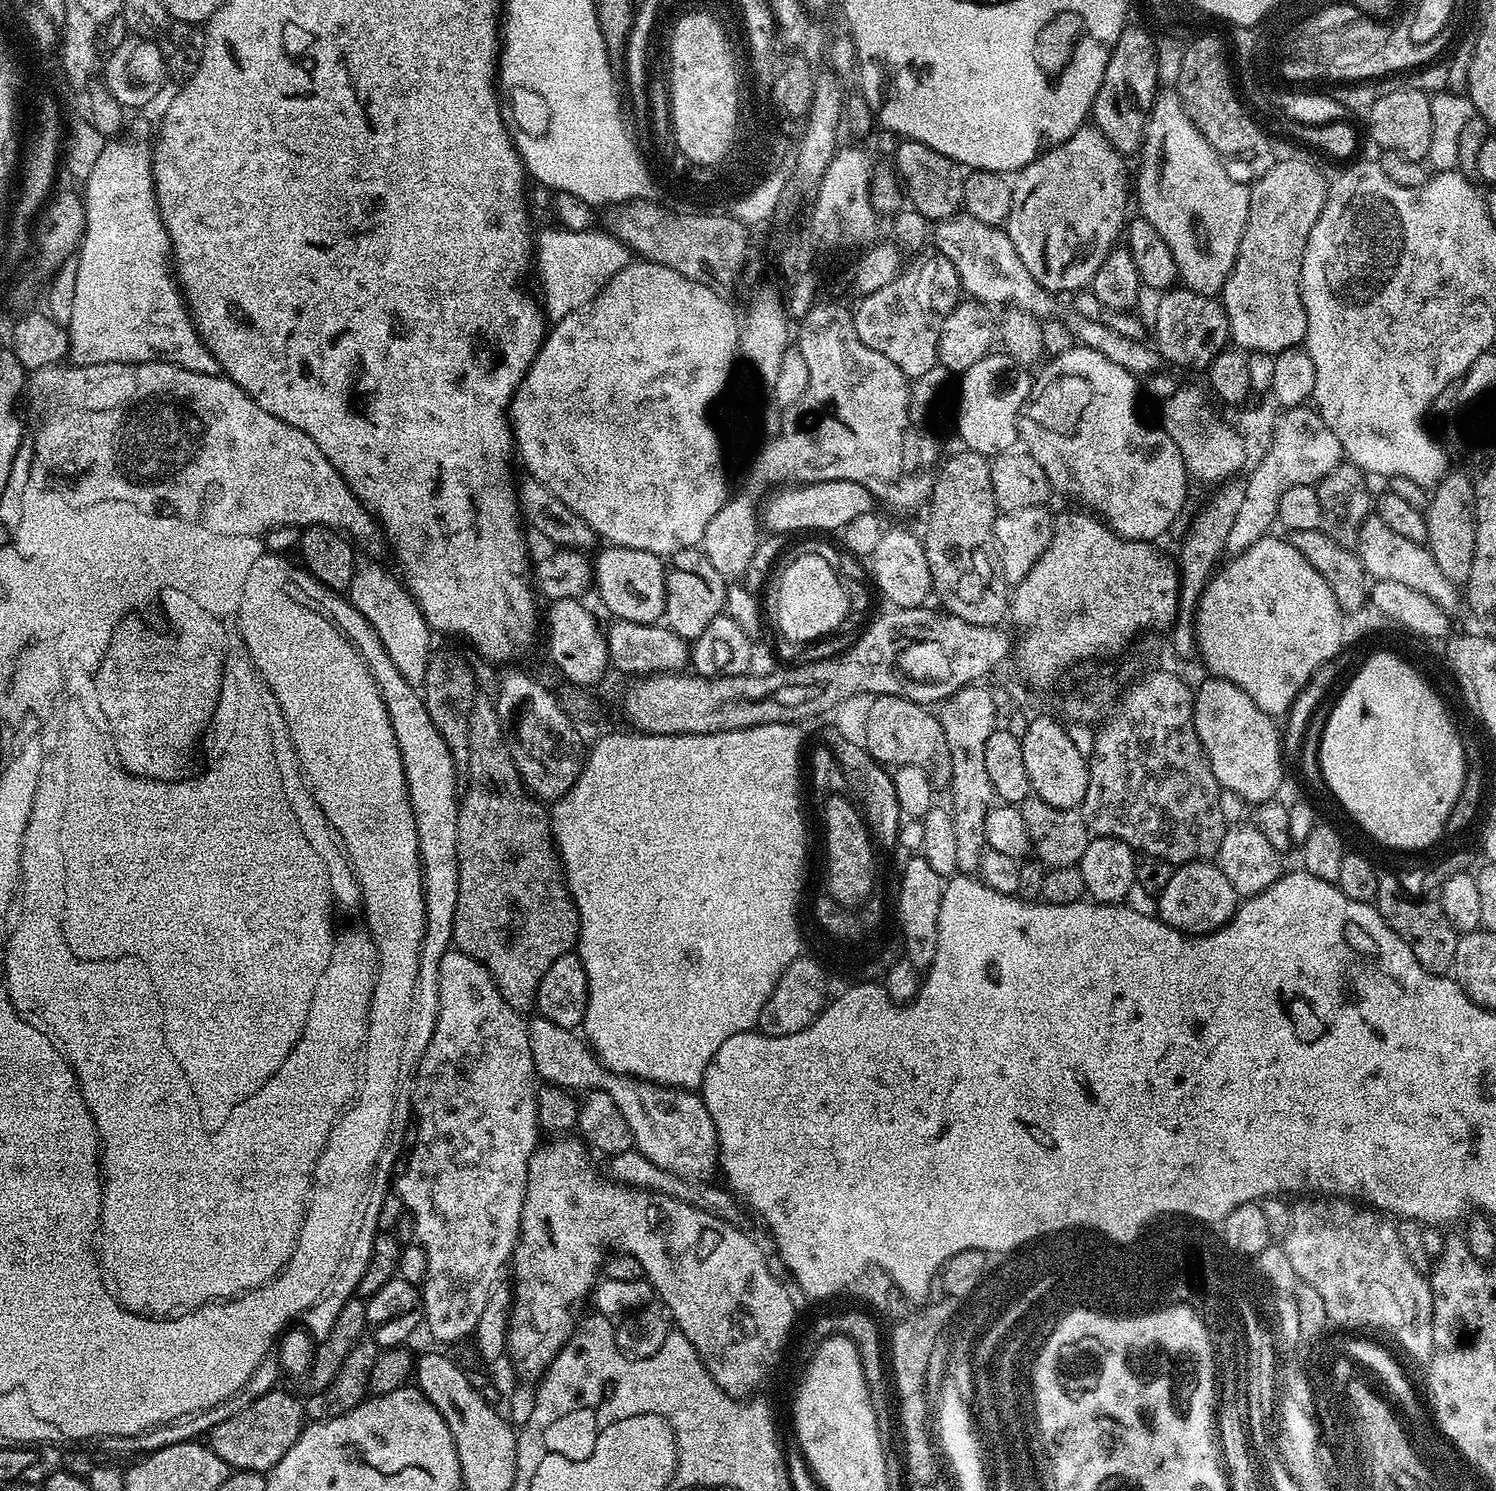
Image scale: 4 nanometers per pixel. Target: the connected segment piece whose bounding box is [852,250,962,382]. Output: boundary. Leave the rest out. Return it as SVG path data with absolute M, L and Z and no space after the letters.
M935 250L921 251L915 258L909 264L907 261L886 286L861 295L852 312L854 330L861 342L890 358L912 382L919 381L926 370L938 366L938 334L942 322L946 322L946 314L962 299L958 270L954 270L950 258Z

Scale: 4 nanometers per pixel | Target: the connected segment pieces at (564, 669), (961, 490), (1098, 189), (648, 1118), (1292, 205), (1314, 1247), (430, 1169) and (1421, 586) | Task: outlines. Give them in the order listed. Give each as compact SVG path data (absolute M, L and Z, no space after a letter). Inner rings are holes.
M579 599L554 600L547 605L548 608L548 656L556 663L556 668L561 672L563 679L570 683L583 686L596 684L604 676L604 671L609 671L608 638L605 629L600 628L596 616Z
M959 451L954 453L945 464L943 461L939 465L930 485L926 501L928 521L924 524L924 532L922 531L926 566L932 579L932 592L941 600L939 603L943 611L978 626L999 625L1000 619L1003 616L1005 619L1009 615L1010 600L1006 595L1006 584L1001 579L993 553L992 531L998 509L990 486L990 460L989 457L977 452Z
M1095 126L1074 130L1066 142L1054 144L1026 167L1015 173L1012 180L1012 209L1006 221L1006 231L1018 258L1026 270L1034 274L1036 281L1048 292L1075 294L1092 283L1098 266L1102 266L1108 253L1117 247L1126 228L1128 200L1130 204L1130 172L1124 165L1125 157Z
M608 1073L601 1091L610 1094L610 1098L614 1100L618 1105L618 1110L622 1111L623 1117L626 1118L626 1122L630 1125L632 1131L633 1145L635 1149L644 1155L652 1164L656 1164L662 1169L676 1173L684 1178L691 1179L709 1179L710 1175L716 1174L719 1167L719 1144L717 1142L717 1128L713 1119L710 1118L709 1111L706 1110L703 1097L698 1095L695 1091L689 1089L669 1088L667 1085L655 1084L652 1081L640 1080L634 1076L618 1075L616 1073Z
M1277 159L1262 178L1253 180L1249 189L1250 210L1242 238L1238 242L1238 254L1234 266L1224 283L1222 303L1228 319L1228 334L1231 343L1245 353L1271 352L1273 354L1305 343L1308 335L1306 310L1300 293L1302 278L1302 254L1310 238L1318 214L1328 197L1329 181L1308 160Z
M1348 1198L1297 1200L1290 1209L1290 1230L1282 1238L1291 1275L1318 1290L1333 1325L1381 1328L1414 1359L1429 1360L1434 1350L1432 1286L1408 1257L1395 1223L1377 1209Z
M449 950L442 954L442 962L438 962L438 986L440 987L440 1009L438 1010L438 1018L434 1026L434 1034L430 1038L430 1042L426 1046L426 1050L418 1058L418 1063L414 1068L414 1081L415 1084L412 1088L412 1105L414 1109L414 1126L416 1124L416 1145L412 1148L412 1157L408 1160L408 1165L404 1168L404 1173L400 1176L400 1185L398 1191L406 1211L414 1218L414 1230L416 1231L416 1243L420 1245L422 1250L425 1251L426 1266L425 1276L422 1281L422 1320L426 1325L428 1324L428 1332L436 1340L441 1340L444 1344L452 1344L455 1340L460 1340L463 1336L466 1338L471 1337L476 1331L478 1320L482 1316L482 1312L486 1308L487 1299L493 1294L494 1289L501 1283L500 1271L505 1271L506 1265L512 1259L512 1252L516 1248L516 1241L520 1238L520 1219L522 1218L522 1206L524 1205L524 1195L526 1194L526 1182L528 1181L528 1163L530 1158L536 1153L538 1147L538 1139L536 1140L536 1132L538 1133L538 1125L536 1122L536 1090L538 1087L538 1077L535 1070L535 1064L531 1060L530 1054L530 1038L528 1037L528 1025L525 1017L521 1013L514 1011L508 1005L506 998L498 990L498 986L494 982L494 978L489 974L488 969L480 964L474 958L470 958L466 953L459 950Z
M1371 514L1365 518L1354 548L1360 557L1360 565L1373 581L1402 582L1402 586L1410 586L1410 590L1418 590L1418 594L1434 598L1434 602L1438 602L1438 606L1445 610L1452 610L1459 600L1461 603L1462 596L1457 585L1446 578L1446 574L1442 574L1427 546L1421 541L1404 538L1402 534L1390 530L1390 526L1386 526L1380 516Z

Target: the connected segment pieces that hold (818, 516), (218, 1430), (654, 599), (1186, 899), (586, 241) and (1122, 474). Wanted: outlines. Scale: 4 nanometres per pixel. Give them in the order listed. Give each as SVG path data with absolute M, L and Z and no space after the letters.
M823 480L813 484L800 482L795 486L784 486L773 491L763 501L762 524L769 533L792 534L799 528L808 532L804 534L832 531L835 533L844 528L846 522L858 518L858 514L866 514L873 511L873 508L874 498L870 494L870 490L866 490L866 486L862 486L858 482L849 480Z
M273 1390L262 1394L262 1398L233 1412L230 1418L226 1418L226 1422L218 1422L207 1433L208 1447L214 1450L214 1454L218 1454L218 1458L222 1458L222 1462L228 1464L229 1469L267 1474L300 1437L306 1423L303 1403L299 1399L296 1401L290 1393L280 1391Z
M615 546L602 548L595 553L596 558L594 556L594 588L595 591L600 591L601 602L613 612L616 620L639 624L657 623L664 614L665 561L646 550L630 550Z
M1191 860L1188 864L1179 865L1173 871L1170 882L1166 882L1164 888L1159 889L1156 900L1155 915L1166 926L1174 930L1184 932L1188 936L1205 936L1208 932L1217 932L1223 924L1228 924L1230 918L1237 910L1238 897L1234 886L1230 886L1230 878L1222 874L1219 863L1206 860Z
M607 230L555 231L544 232L534 240L534 272L540 275L542 311L552 322L586 306L630 262L629 248Z
M1073 346L1051 357L1035 373L1028 400L1018 417L1018 436L1028 455L1046 470L1046 478L1057 493L1073 496L1080 503L1077 505L1091 510L1122 538L1152 542L1183 510L1190 477L1172 439L1159 427L1147 428L1140 421L1136 413L1136 384L1137 377L1098 354L1098 350Z

